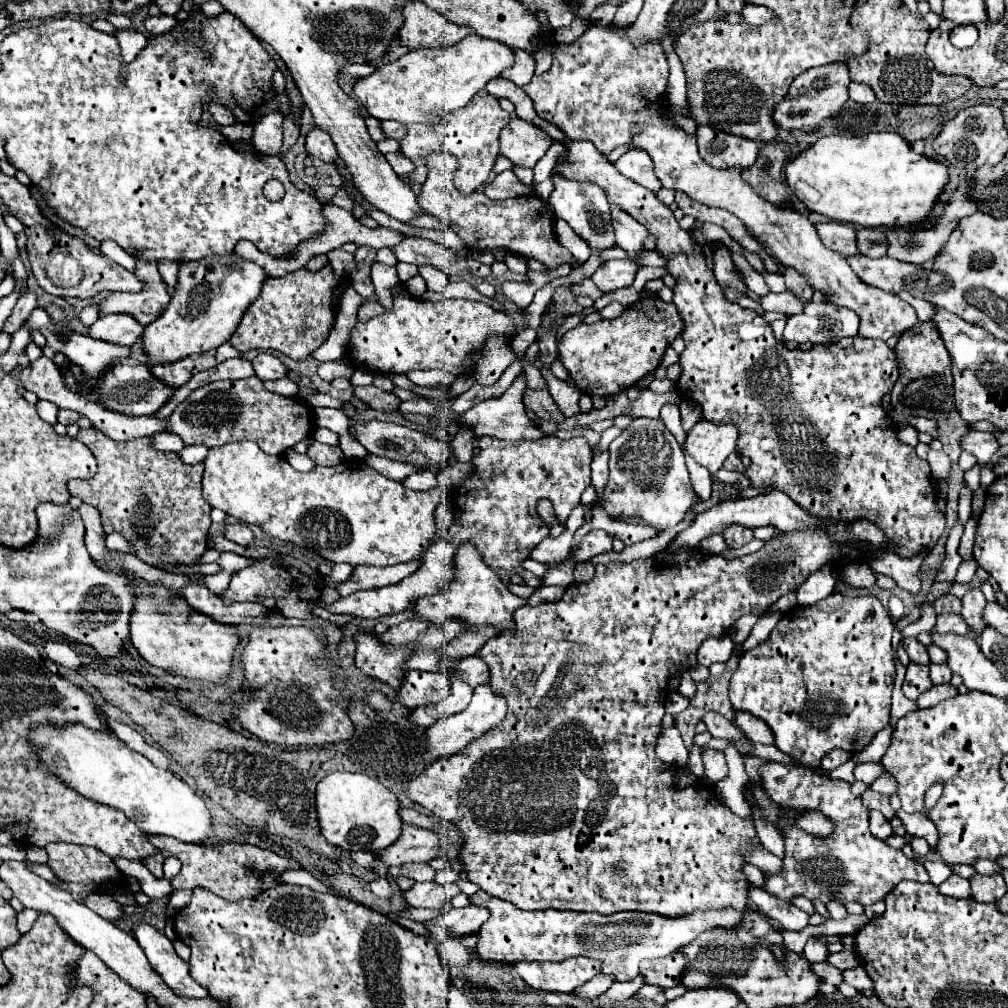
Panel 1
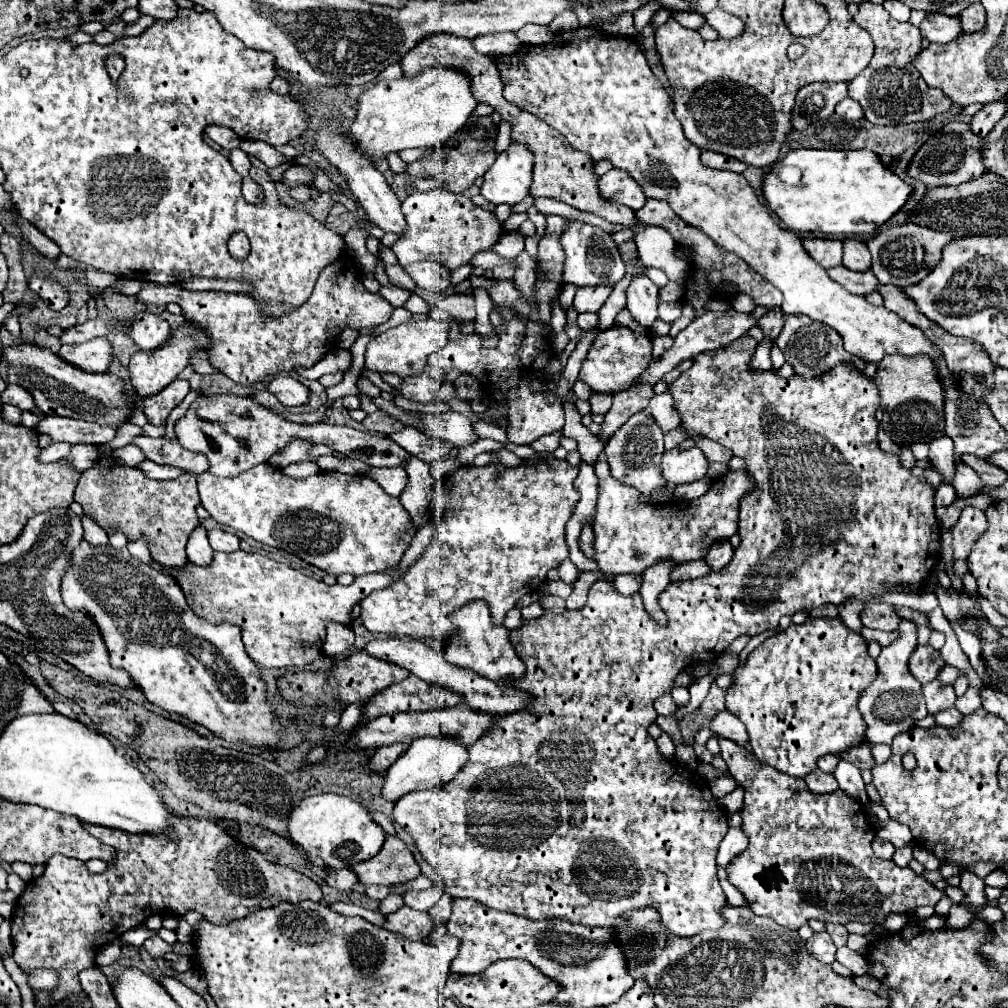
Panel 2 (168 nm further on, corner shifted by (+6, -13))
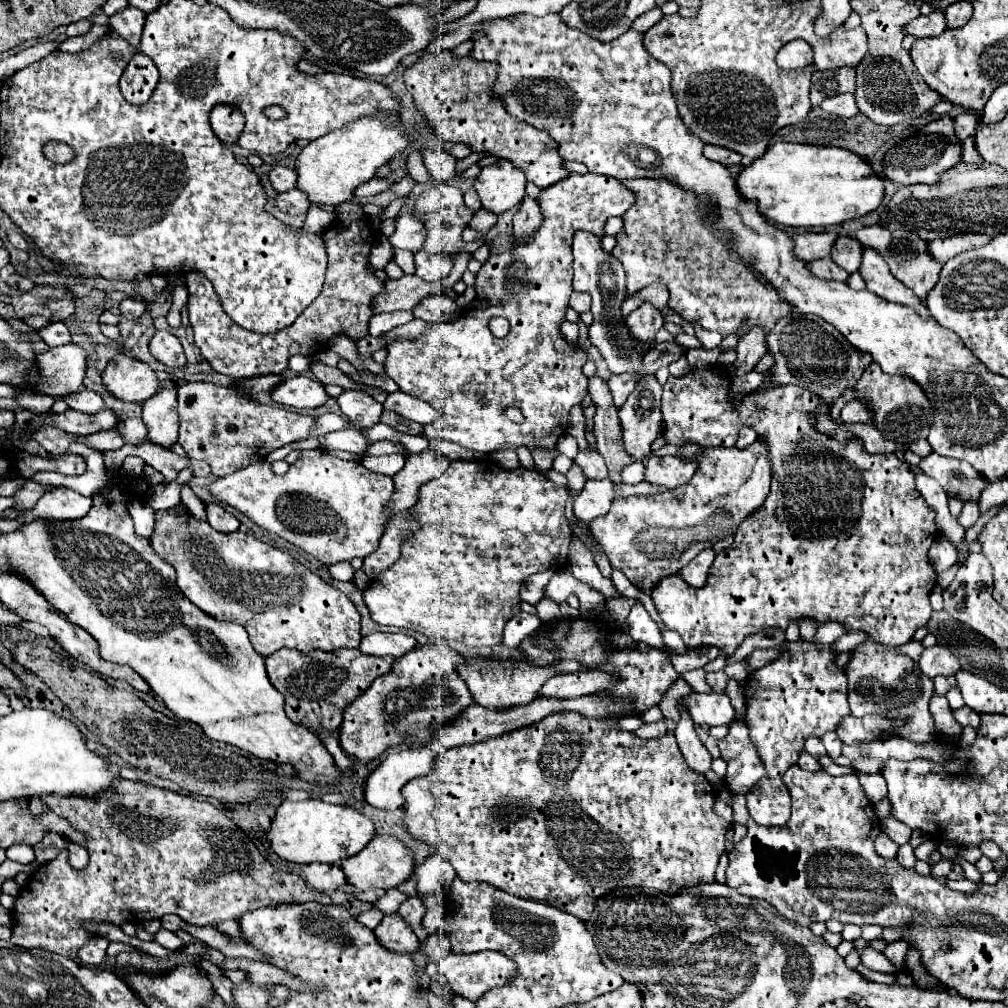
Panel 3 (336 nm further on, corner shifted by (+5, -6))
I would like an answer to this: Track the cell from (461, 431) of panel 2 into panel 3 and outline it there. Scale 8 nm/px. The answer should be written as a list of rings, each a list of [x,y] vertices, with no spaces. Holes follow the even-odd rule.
[[[403,391],[389,393],[385,399],[385,409],[391,409],[391,411],[399,413],[401,417],[417,421],[421,425],[431,425],[439,417],[439,413],[437,413],[437,409],[433,409],[433,405],[429,405],[413,395],[407,395]]]

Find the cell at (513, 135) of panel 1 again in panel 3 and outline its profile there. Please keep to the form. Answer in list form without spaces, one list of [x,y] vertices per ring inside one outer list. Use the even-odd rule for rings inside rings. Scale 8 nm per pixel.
[[[497,159],[491,167],[483,167],[475,179],[475,189],[485,209],[503,213],[519,205],[525,197],[525,173],[509,165],[509,161]]]

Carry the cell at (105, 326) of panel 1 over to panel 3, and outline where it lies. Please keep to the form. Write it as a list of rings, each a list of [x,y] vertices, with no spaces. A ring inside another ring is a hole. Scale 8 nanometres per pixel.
[[[65,343],[37,355],[37,365],[39,371],[31,375],[37,389],[45,395],[63,397],[81,389],[87,373],[87,351],[77,343]]]

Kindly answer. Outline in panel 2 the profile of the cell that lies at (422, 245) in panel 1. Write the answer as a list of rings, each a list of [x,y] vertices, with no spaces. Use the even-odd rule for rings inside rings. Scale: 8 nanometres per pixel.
[[[422,260],[422,262],[416,262],[416,264],[408,264],[404,270],[410,274],[410,278],[420,288],[426,288],[430,292],[442,292],[442,290],[450,287],[450,270],[437,262]]]

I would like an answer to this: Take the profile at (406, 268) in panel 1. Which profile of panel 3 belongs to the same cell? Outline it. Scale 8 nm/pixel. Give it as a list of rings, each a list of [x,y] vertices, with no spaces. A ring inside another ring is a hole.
[[[381,235],[379,241],[377,241],[377,243],[373,245],[373,249],[371,249],[369,263],[371,263],[375,269],[385,269],[391,259],[393,259],[393,247],[389,245],[389,237]]]

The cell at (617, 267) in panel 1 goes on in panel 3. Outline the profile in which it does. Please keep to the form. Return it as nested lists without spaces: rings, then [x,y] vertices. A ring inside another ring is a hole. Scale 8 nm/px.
[[[573,291],[569,305],[571,305],[577,313],[587,311],[587,309],[589,309],[589,293],[577,293],[577,291]]]

